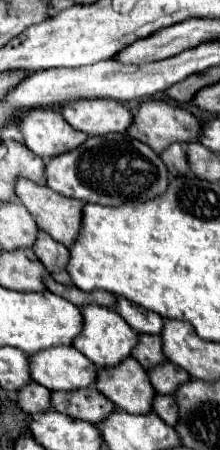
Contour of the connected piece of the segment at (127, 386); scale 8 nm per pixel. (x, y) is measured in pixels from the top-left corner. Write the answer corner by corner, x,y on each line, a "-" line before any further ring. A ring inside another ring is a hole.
132,357
122,359
116,367
98,369
94,387
126,413
152,411
154,387
148,381
146,369

